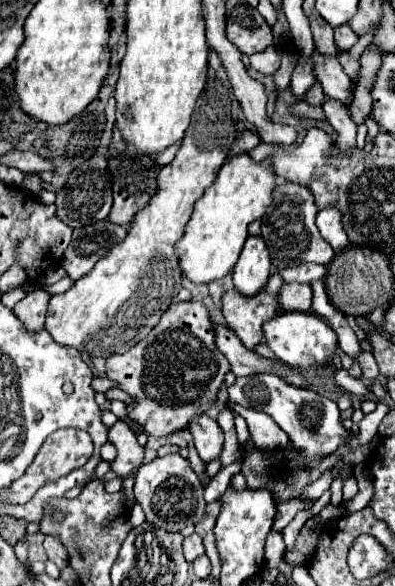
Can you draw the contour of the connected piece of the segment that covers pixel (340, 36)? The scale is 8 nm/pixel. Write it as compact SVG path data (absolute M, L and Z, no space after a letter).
M341 25L335 29L335 45L343 51L349 51L353 45L357 43L357 35L347 27L347 25Z

